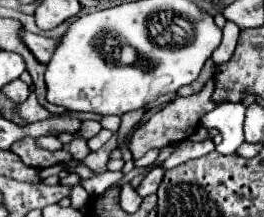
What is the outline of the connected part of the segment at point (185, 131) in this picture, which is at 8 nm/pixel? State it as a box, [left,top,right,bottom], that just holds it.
[129,81,215,159]

